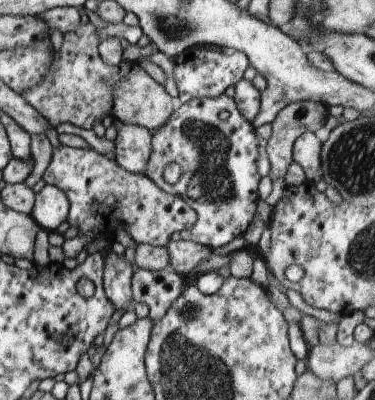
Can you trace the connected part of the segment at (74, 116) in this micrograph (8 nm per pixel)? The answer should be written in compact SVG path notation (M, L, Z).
M91 22L66 33L60 51L53 51L46 77L20 95L54 128L62 122L92 130L94 123L102 122L104 115L120 119L123 124L142 125L151 132L166 125L174 111L174 99L164 86L156 83L136 60L106 65L98 51L99 42L96 27Z

